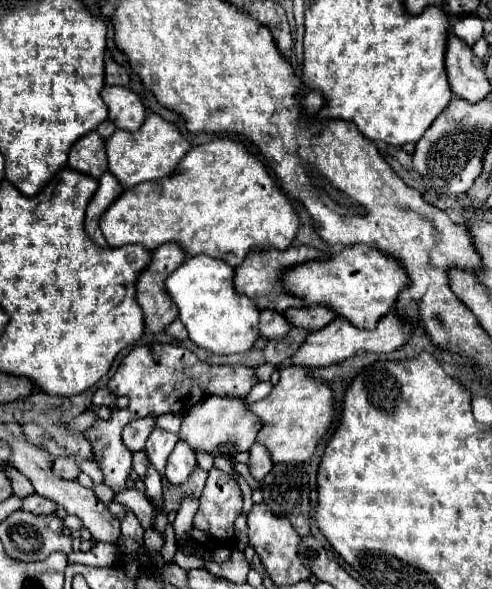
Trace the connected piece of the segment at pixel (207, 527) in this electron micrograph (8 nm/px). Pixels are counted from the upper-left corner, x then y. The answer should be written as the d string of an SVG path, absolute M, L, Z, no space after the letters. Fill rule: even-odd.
M212 469L204 493L200 497L200 509L194 517L194 527L212 535L214 531L228 531L228 541L234 539L234 521L242 511L240 485L224 471Z

